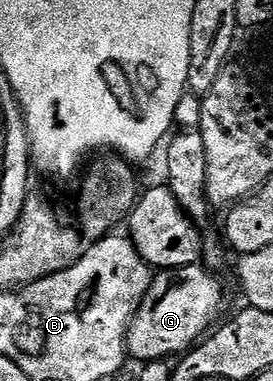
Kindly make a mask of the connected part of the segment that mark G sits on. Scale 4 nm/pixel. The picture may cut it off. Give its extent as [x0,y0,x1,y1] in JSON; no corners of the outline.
[129,264,225,363]

